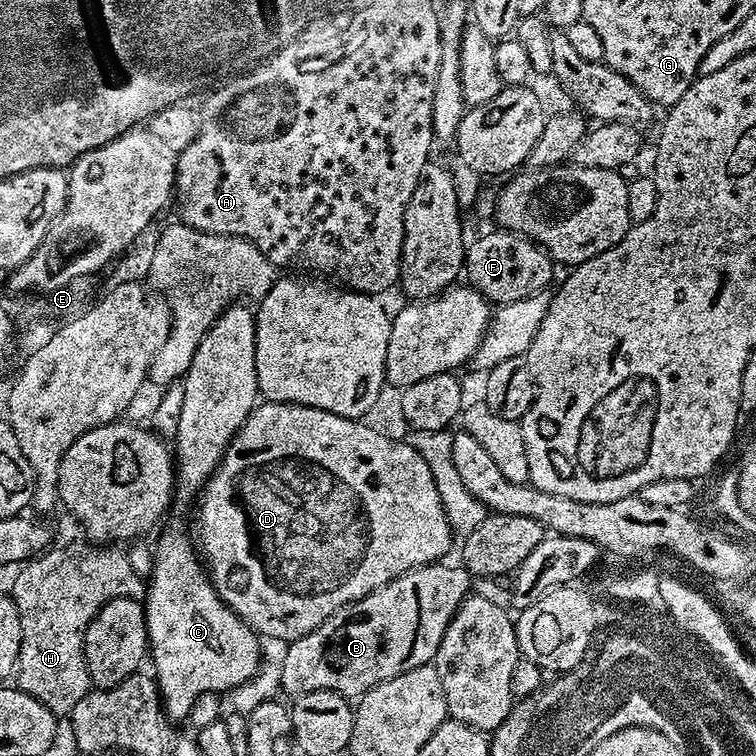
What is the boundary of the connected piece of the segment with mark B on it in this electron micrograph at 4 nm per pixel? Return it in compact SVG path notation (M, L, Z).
M447 564L428 565L407 572L392 580L384 588L370 593L365 600L350 604L335 612L323 626L291 645L284 660L284 680L297 694L309 692L338 692L349 698L363 698L379 684L395 676L429 667L440 653L446 630L456 619L466 599L473 591L474 578L465 567L454 568Z

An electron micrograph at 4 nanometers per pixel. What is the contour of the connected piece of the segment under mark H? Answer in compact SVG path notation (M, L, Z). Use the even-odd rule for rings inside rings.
M103 547L64 548L61 552L49 550L39 558L32 558L19 569L16 589L10 592L20 612L24 627L24 654L18 669L18 684L23 691L34 697L57 714L70 714L78 704L93 691L92 675L88 673L88 659L85 656L85 641L92 621L112 600L143 601L146 596L145 581L140 581L132 564L120 552L103 552Z

